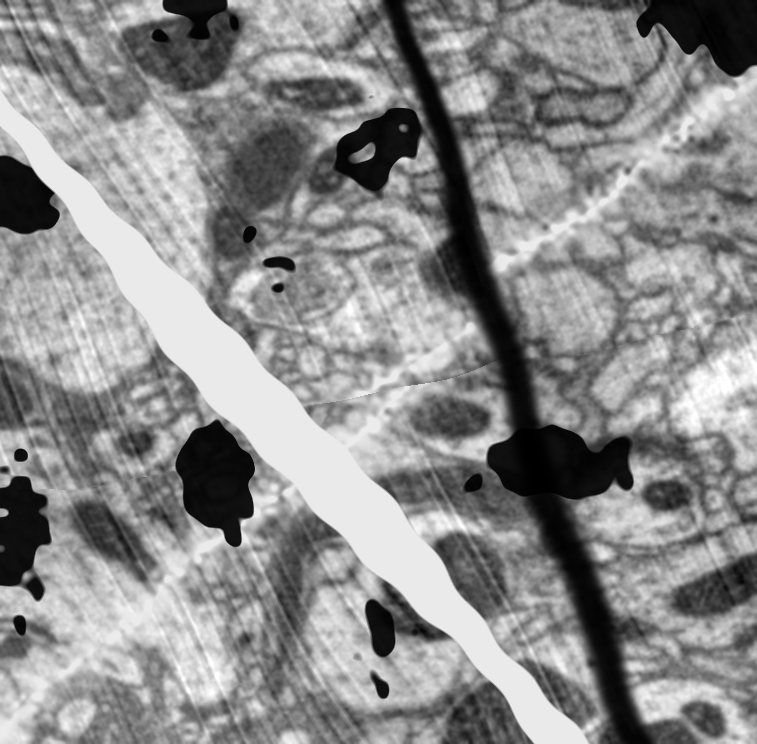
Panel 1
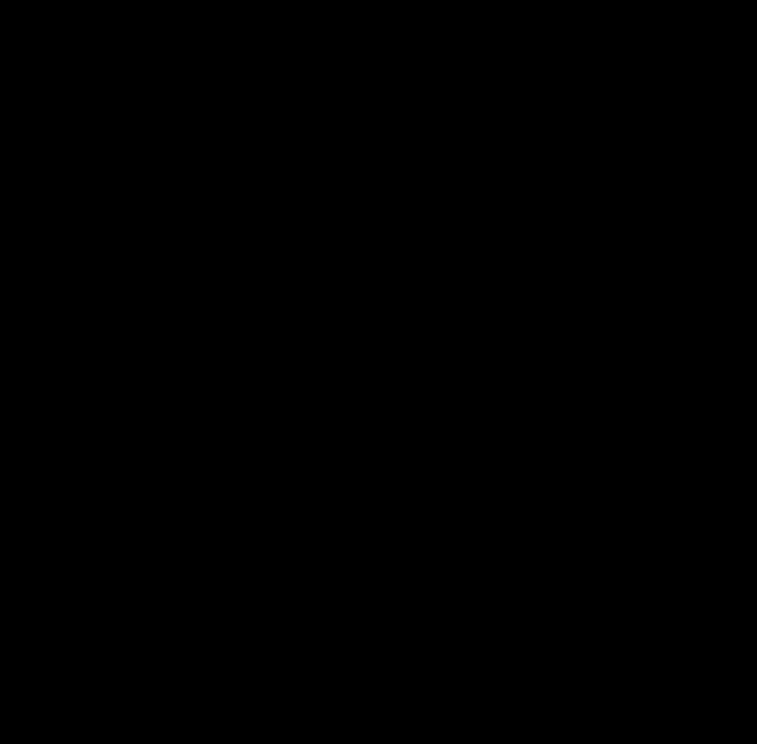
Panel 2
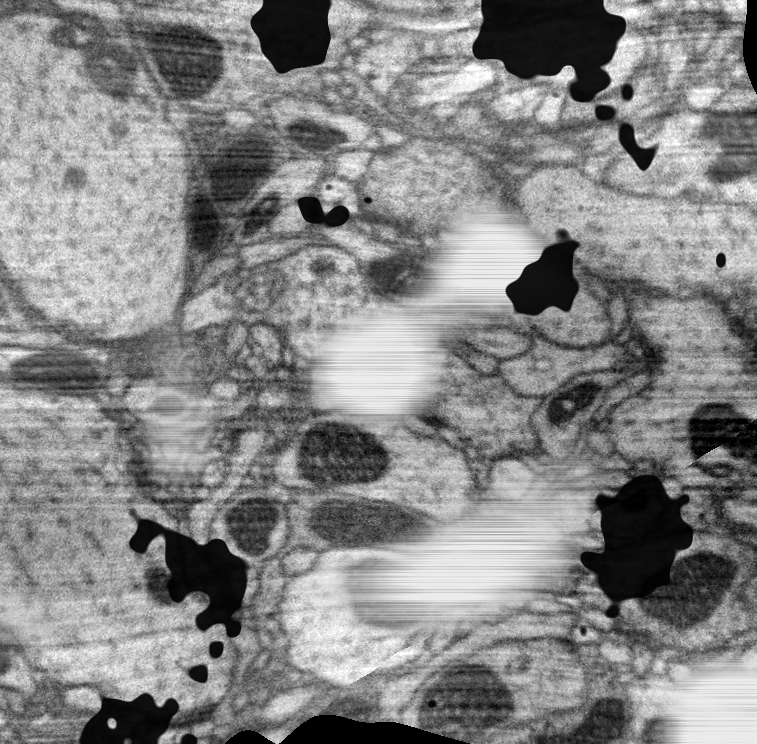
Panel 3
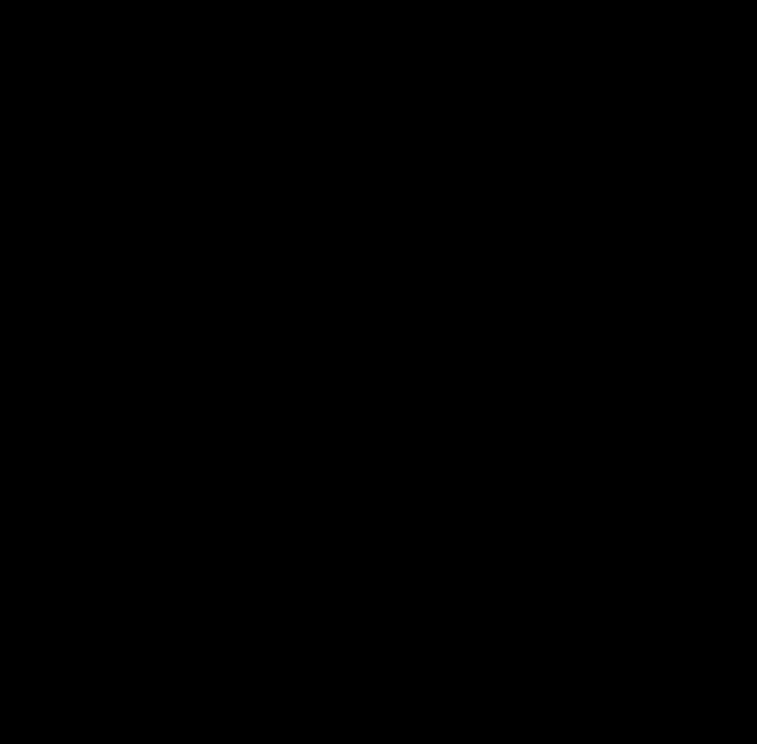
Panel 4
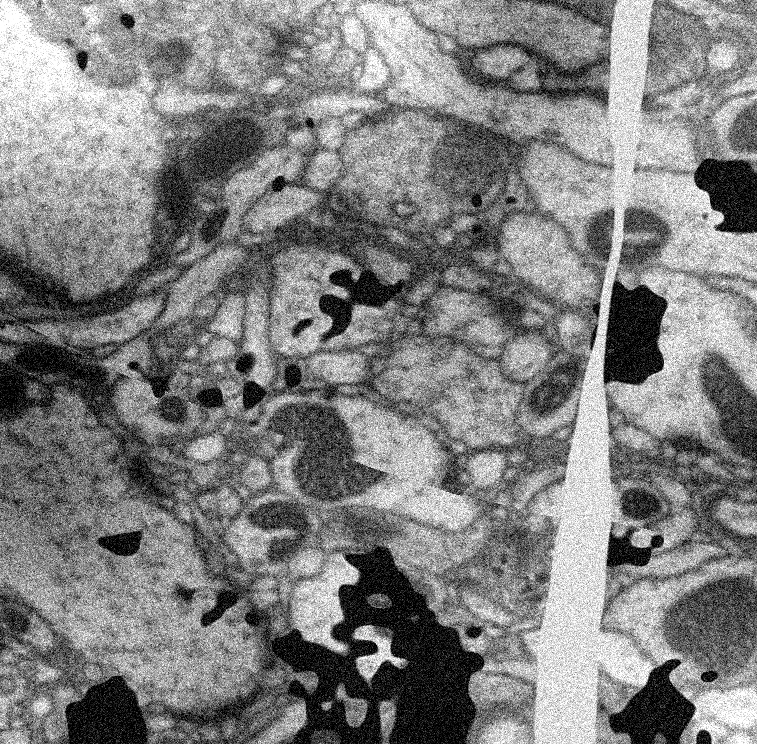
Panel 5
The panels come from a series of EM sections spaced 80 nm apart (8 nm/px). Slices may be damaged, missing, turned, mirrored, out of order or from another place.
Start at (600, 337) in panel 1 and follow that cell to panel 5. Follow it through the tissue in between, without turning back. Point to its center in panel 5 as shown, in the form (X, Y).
(538, 250)

